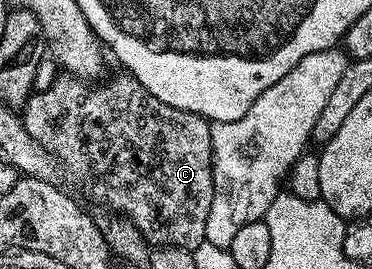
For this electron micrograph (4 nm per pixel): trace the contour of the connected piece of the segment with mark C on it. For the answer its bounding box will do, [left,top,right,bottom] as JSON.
[23,74,213,248]

